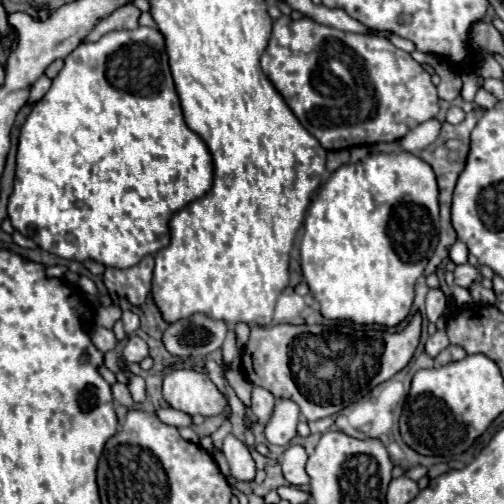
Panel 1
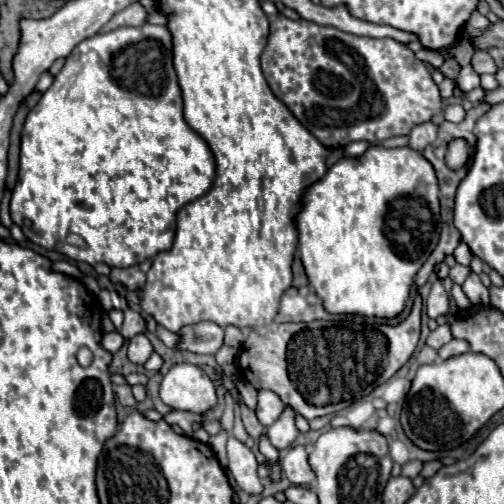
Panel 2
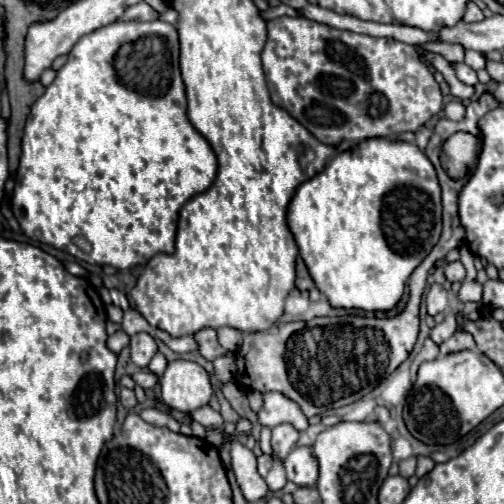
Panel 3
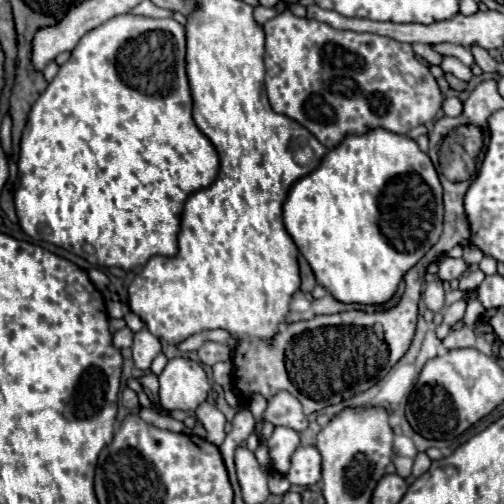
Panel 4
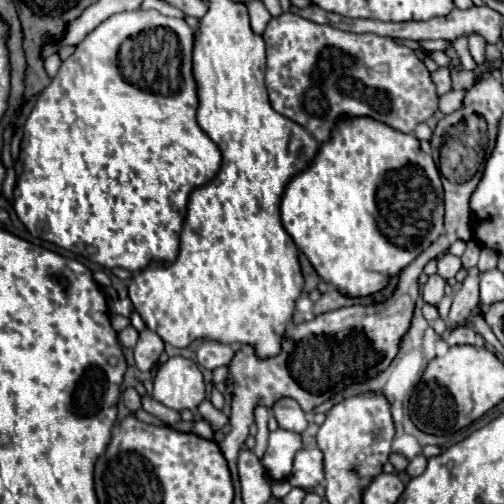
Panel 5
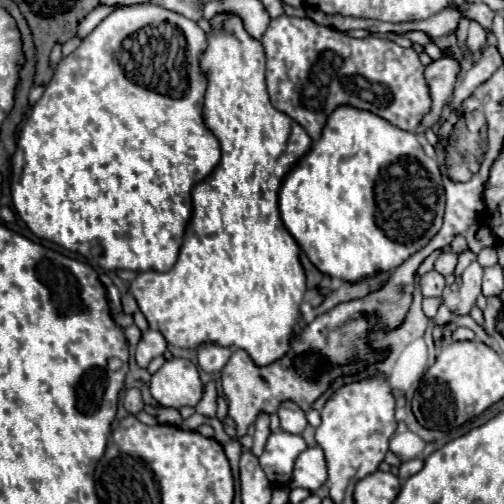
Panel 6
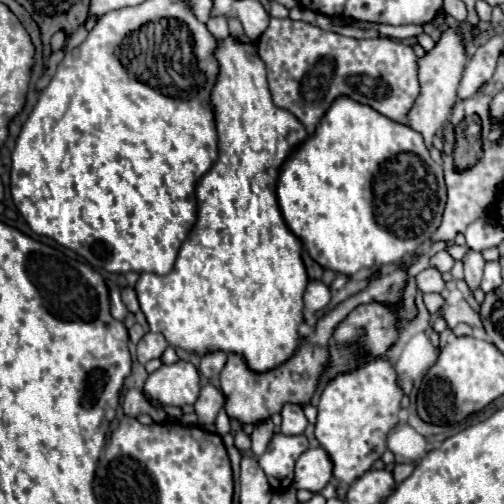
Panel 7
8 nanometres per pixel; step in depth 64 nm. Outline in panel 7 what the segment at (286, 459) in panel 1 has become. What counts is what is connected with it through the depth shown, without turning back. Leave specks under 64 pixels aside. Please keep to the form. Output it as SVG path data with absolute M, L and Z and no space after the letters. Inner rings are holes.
M308 448L296 462L294 488L320 492L332 478L332 462L324 448Z

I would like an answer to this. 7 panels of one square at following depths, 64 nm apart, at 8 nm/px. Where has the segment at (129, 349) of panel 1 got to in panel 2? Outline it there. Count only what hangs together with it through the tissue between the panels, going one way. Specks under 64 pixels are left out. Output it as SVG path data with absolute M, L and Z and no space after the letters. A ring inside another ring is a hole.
M136 334L134 338L130 338L128 342L128 360L130 362L144 364L152 352L154 350L150 350L150 342L144 334Z

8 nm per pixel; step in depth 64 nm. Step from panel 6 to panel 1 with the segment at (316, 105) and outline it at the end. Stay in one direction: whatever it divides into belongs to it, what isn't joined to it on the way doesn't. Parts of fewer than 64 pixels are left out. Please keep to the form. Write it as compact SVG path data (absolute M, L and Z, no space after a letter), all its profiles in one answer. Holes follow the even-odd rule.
M280 16L274 22L272 38L262 54L262 70L284 96L300 124L320 142L324 150L350 150L354 146L374 146L378 142L396 142L418 124L434 118L440 110L436 86L430 74L382 36L344 32L318 24L312 18L290 20Z

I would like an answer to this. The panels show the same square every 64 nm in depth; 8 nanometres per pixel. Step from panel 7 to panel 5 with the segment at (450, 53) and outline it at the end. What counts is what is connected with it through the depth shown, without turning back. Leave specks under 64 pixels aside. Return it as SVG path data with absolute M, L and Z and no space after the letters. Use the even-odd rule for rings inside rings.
M440 68L438 72L432 74L432 80L436 84L436 90L438 90L438 96L450 92L450 70L448 68Z

